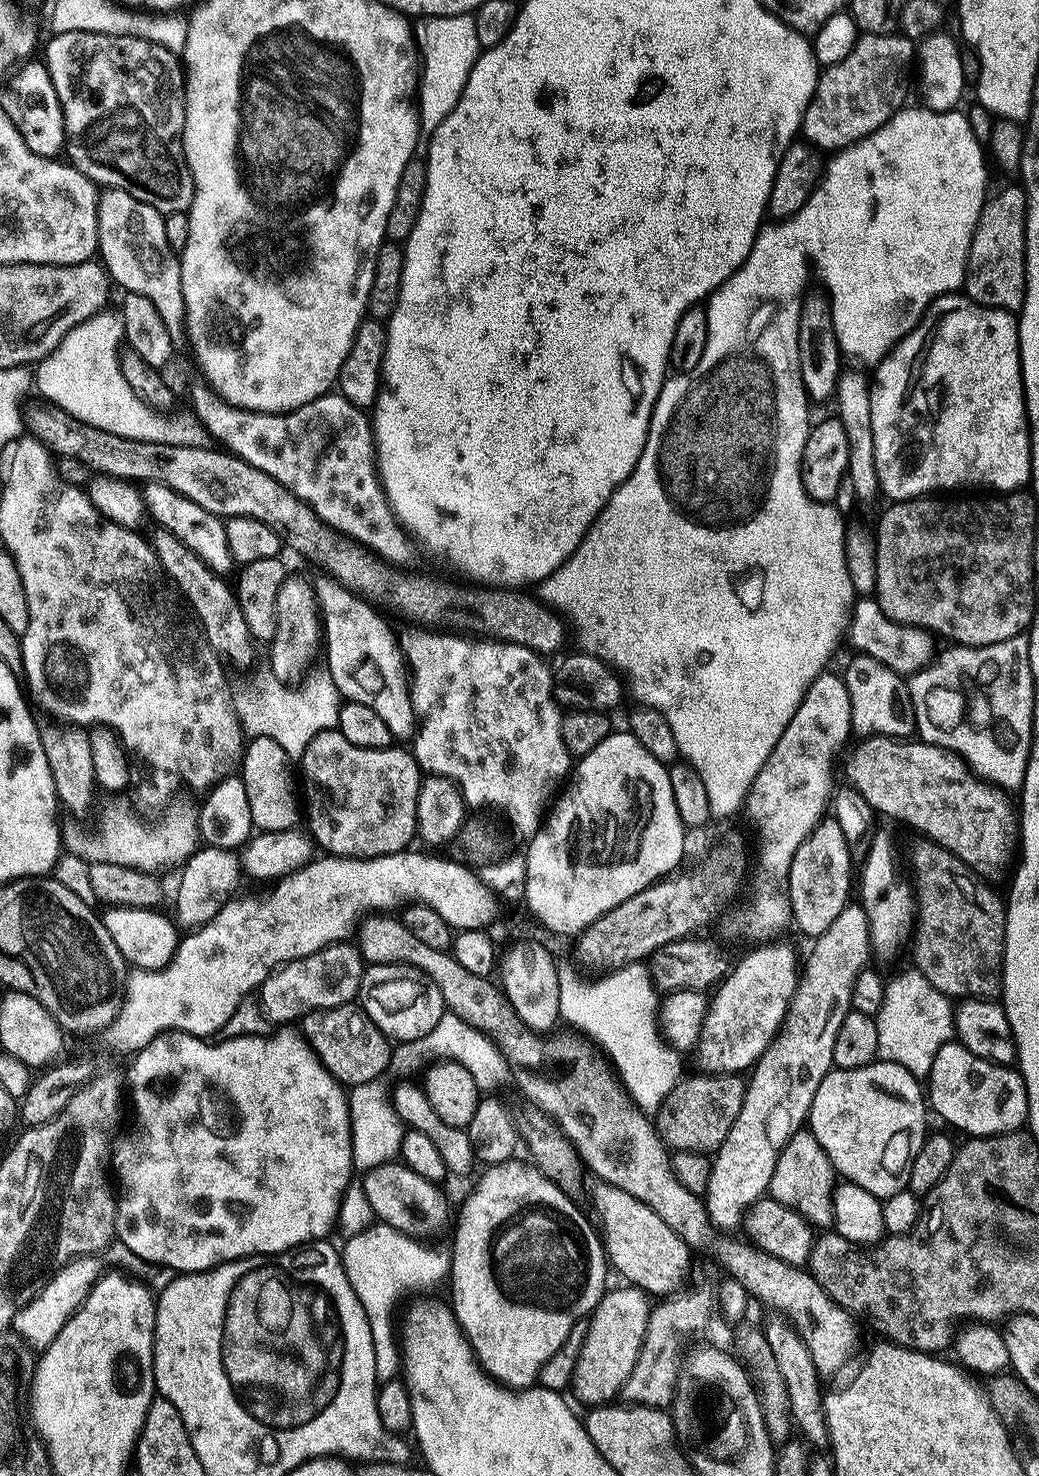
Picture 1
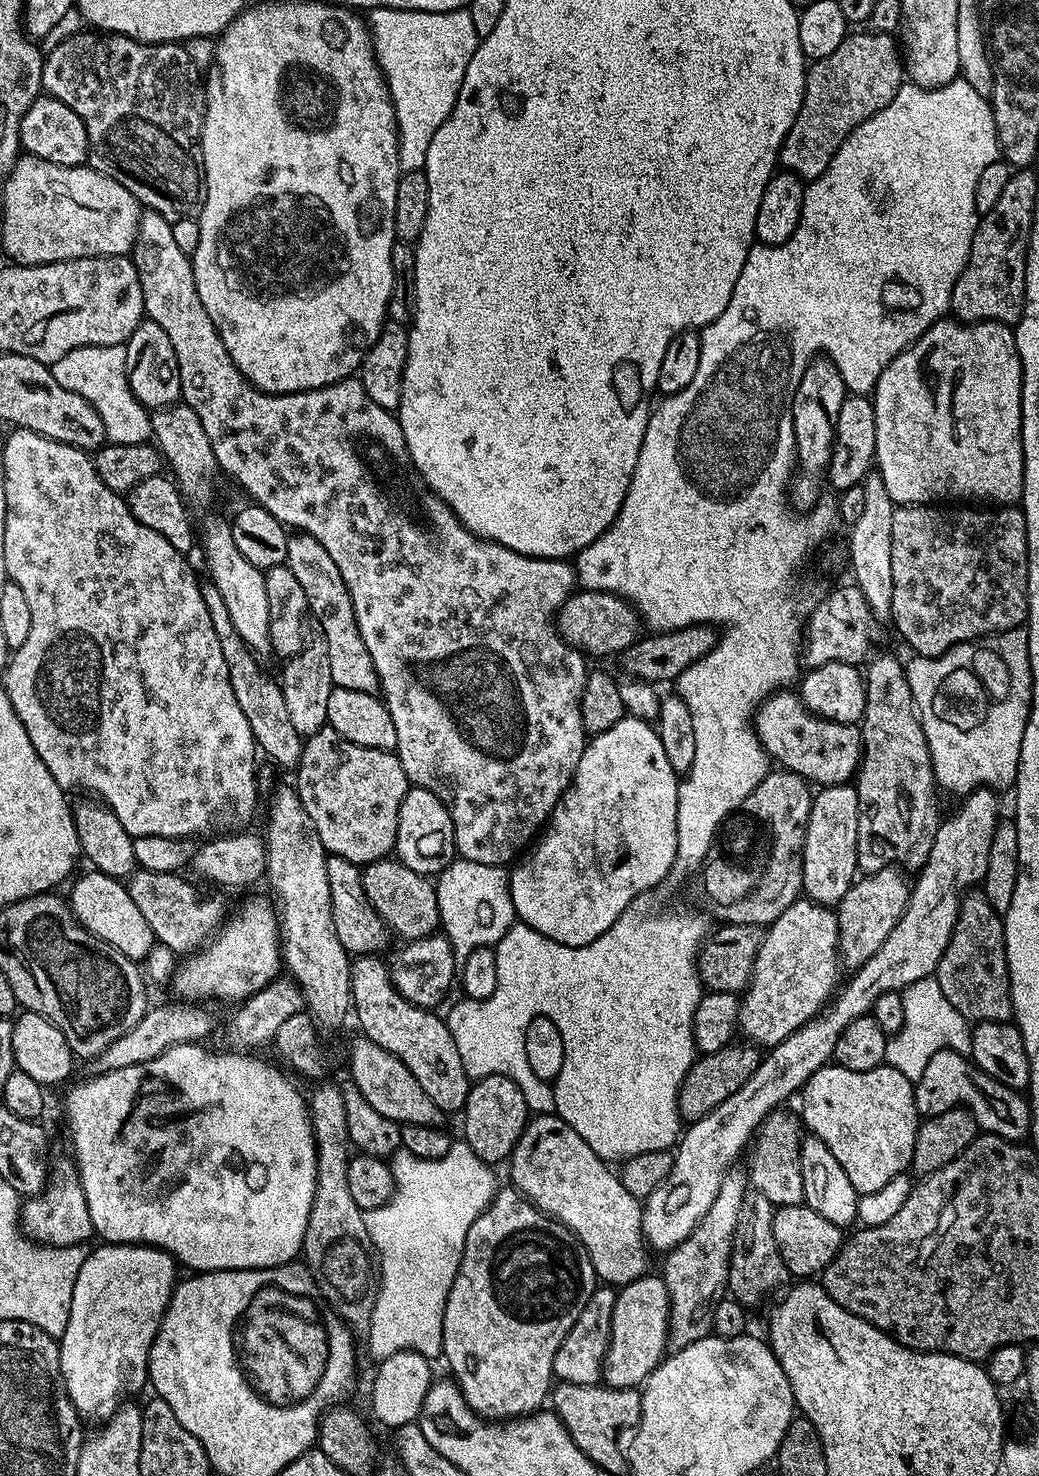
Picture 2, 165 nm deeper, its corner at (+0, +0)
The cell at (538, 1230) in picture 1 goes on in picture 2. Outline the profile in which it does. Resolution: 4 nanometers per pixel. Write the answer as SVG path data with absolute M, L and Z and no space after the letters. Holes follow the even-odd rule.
M511 1186L501 1187L497 1191L488 1209L478 1217L466 1235L461 1265L458 1266L453 1285L450 1286L449 1297L446 1298L445 1320L442 1322L443 1359L448 1359L448 1368L453 1372L451 1375L454 1377L454 1383L460 1387L460 1393L477 1416L493 1422L507 1422L521 1416L531 1416L545 1407L554 1388L554 1354L558 1354L558 1346L562 1346L566 1334L570 1334L570 1326L578 1322L578 1314L582 1314L586 1302L590 1302L597 1286L596 1271L590 1262L590 1254L565 1224L560 1224L551 1216L539 1212L521 1192Z

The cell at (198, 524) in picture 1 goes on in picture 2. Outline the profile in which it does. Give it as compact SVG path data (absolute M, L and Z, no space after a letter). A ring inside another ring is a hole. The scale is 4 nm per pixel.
M208 516L204 520L204 536L202 532L202 544L204 540L204 564L208 567L207 579L218 588L222 599L226 602L227 611L234 624L235 630L242 638L242 642L255 654L266 654L272 652L272 643L270 642L270 614L268 613L266 603L266 582L264 581L264 572L255 568L246 558L242 558L242 553L238 551L238 546L234 543L234 534L229 517Z

